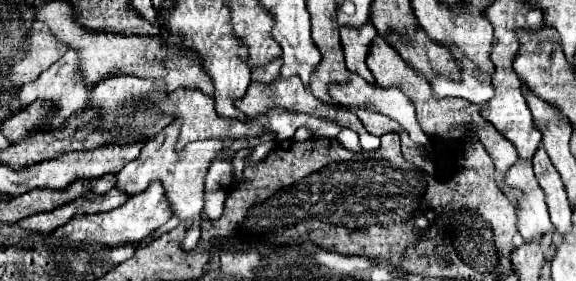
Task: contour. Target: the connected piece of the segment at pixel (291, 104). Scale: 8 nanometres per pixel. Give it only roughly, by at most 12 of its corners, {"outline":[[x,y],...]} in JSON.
{"outline":[[299,77],[251,83],[235,107],[251,119],[271,109],[307,113],[359,135],[365,151],[379,149],[351,111],[313,97]]}

